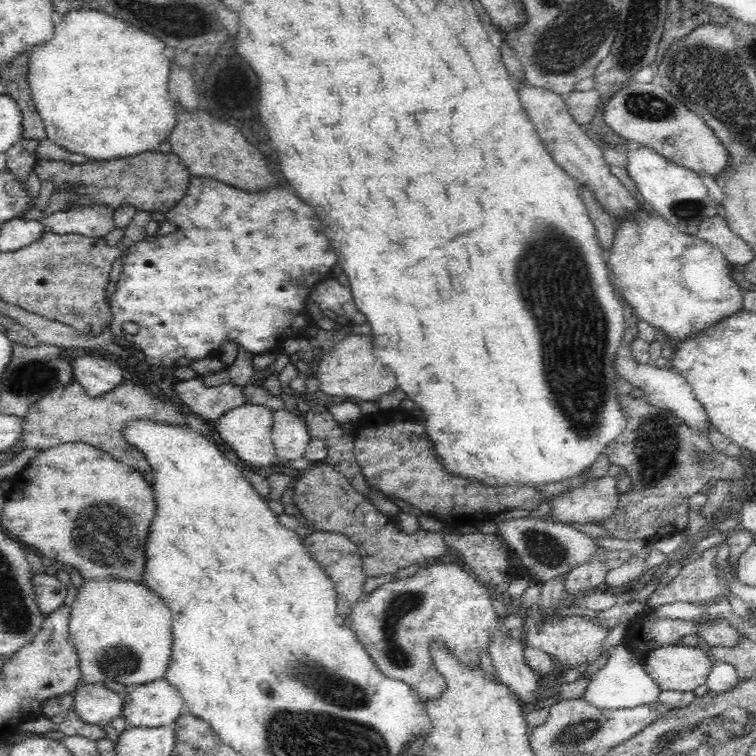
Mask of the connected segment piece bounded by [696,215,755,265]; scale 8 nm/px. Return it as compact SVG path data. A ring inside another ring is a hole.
M720 215L702 220L698 224L696 235L722 250L726 260L731 264L745 265L755 257L755 252L749 248L748 243L743 238L736 236L728 226L726 219Z

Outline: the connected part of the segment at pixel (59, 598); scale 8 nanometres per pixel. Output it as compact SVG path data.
M35 574L33 577L33 594L39 611L47 616L56 609L64 608L66 588L67 586L55 576Z

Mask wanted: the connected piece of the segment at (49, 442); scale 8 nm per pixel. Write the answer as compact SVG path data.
M70 383L70 386L55 388L32 405L24 422L18 448L44 450L58 444L86 443L111 454L114 460L140 470L142 476L150 482L149 462L142 451L138 451L134 444L129 444L121 436L122 428L136 419L158 420L160 423L173 424L174 427L183 427L188 422L188 412L184 415L184 412L178 411L176 404L153 396L143 384L121 384L102 396L91 397L80 384Z

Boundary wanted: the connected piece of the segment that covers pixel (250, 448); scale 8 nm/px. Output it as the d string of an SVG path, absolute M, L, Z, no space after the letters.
M244 402L238 408L226 410L220 418L217 418L215 430L224 439L232 450L238 455L242 463L245 463L250 468L257 468L261 471L262 468L272 468L277 459L276 451L271 439L272 424L274 422L274 410L264 404L254 404Z

